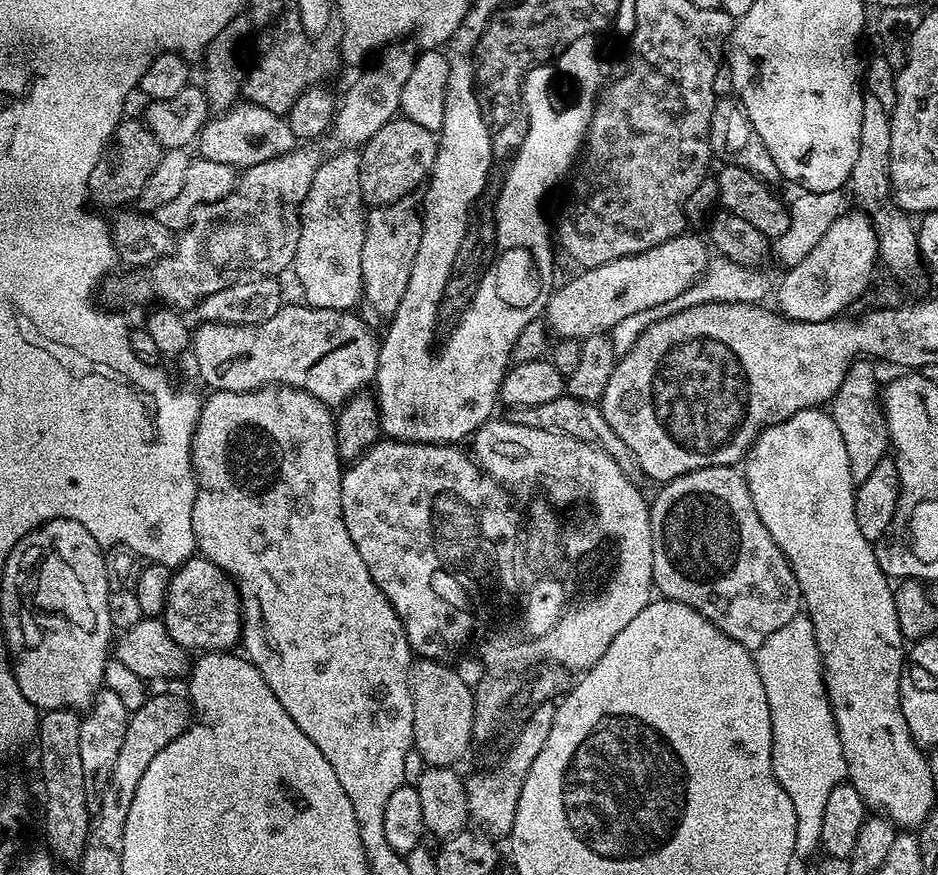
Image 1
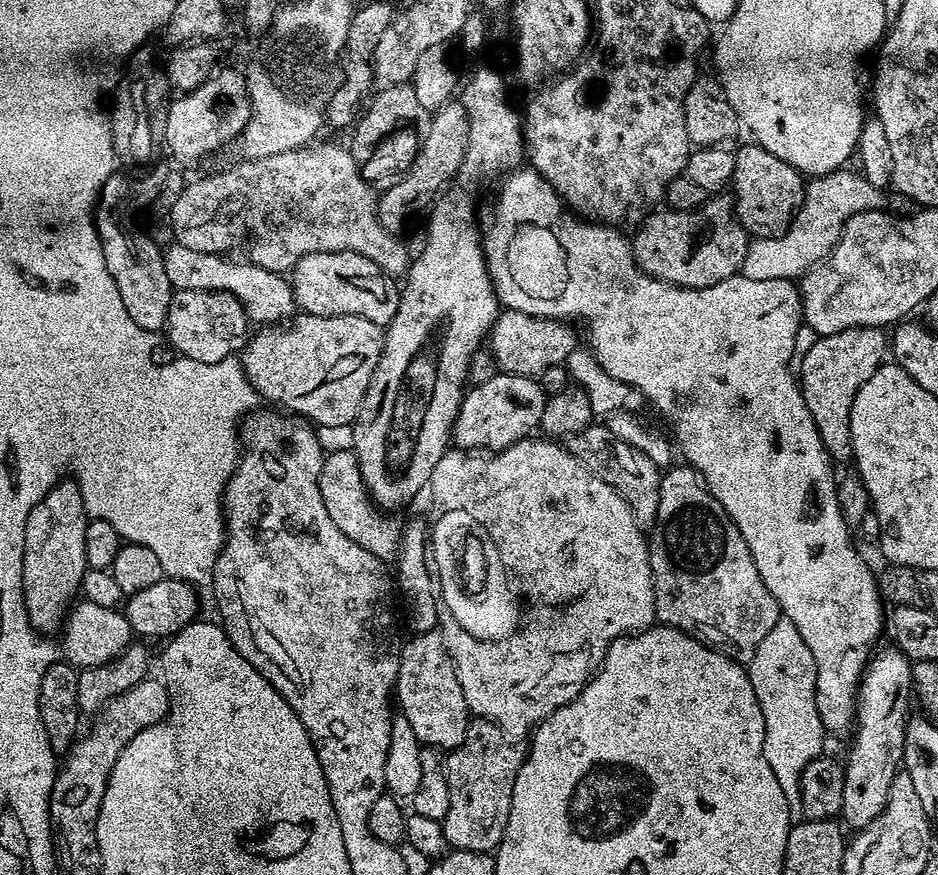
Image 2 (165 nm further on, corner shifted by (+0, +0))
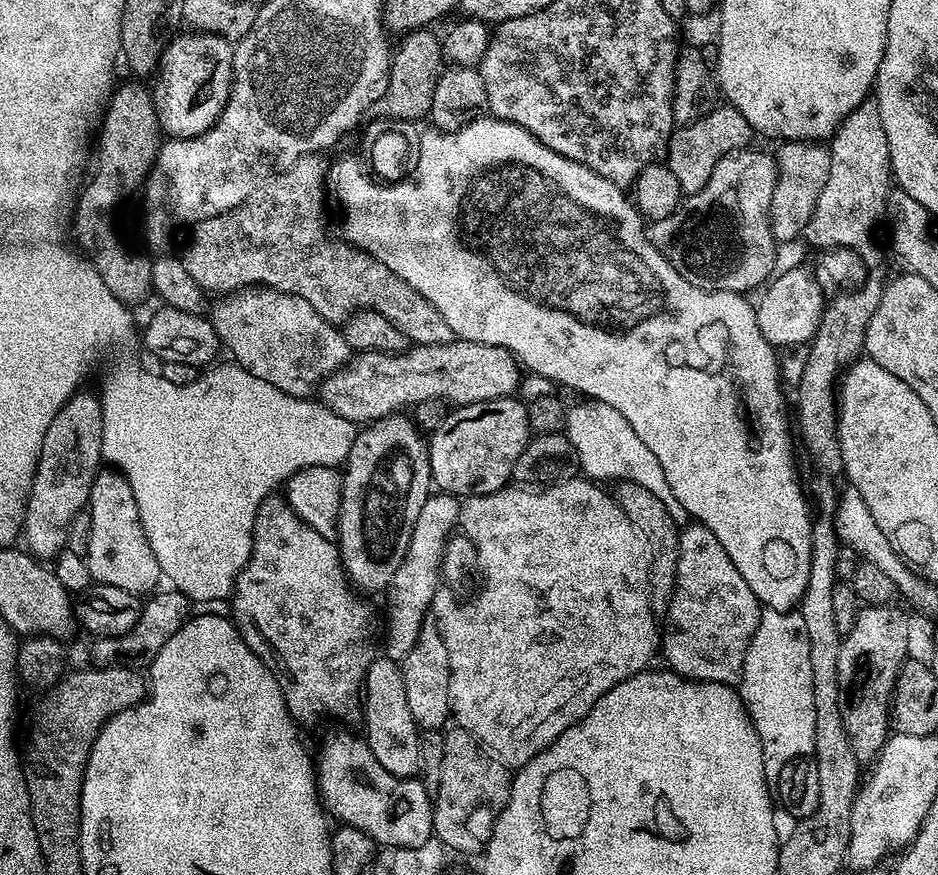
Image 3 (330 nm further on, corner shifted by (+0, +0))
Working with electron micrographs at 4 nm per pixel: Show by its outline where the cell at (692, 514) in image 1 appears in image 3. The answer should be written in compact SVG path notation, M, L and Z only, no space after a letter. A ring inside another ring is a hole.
M695 522L685 523L680 528L676 585L666 613L668 625L662 628L662 656L664 652L668 659L667 667L688 680L739 685L746 650L750 646L750 638L754 638L754 630L758 630L761 611L760 599L754 590L750 590L750 586L746 586L742 574L734 570L734 562L730 562L730 554L722 550L722 542L718 542L718 538L714 538L706 526Z

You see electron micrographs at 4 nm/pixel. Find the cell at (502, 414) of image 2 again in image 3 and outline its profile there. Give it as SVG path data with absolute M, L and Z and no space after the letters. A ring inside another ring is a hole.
M517 397L461 405L429 435L432 483L441 493L457 498L499 492L512 480L514 466L531 436L528 407Z

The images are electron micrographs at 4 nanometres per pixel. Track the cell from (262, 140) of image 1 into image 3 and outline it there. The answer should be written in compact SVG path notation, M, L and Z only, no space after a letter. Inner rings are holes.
M188 30L185 33L169 40L158 69L160 127L169 137L182 140L210 130L222 114L232 89L234 51L233 41L215 32Z

